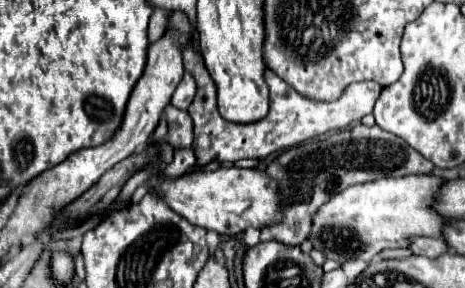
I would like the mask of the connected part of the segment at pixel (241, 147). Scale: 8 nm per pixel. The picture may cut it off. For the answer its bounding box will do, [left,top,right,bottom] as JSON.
[184,42,382,166]

